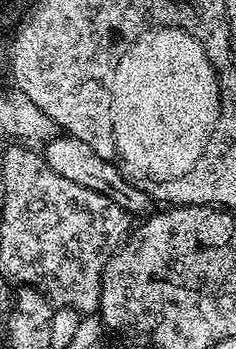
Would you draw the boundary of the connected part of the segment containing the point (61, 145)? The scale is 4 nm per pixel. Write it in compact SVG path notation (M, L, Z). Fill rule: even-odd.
M58 133L44 144L43 149L46 165L59 173L59 177L67 177L67 181L75 181L75 185L83 185L83 189L95 189L95 193L103 193L103 197L111 197L111 201L120 205L122 211L128 211L130 216L145 217L154 210L150 192L132 178L126 177L117 164L99 157L99 153L95 153L87 141L79 141L74 135Z

